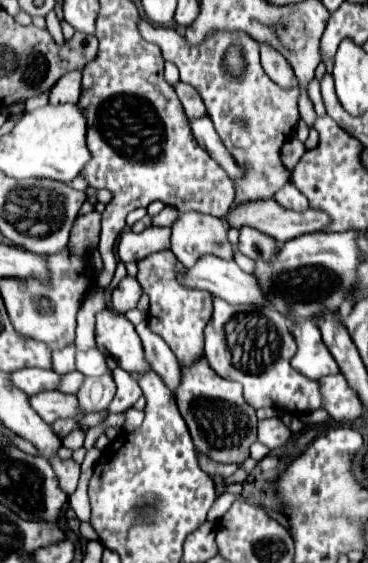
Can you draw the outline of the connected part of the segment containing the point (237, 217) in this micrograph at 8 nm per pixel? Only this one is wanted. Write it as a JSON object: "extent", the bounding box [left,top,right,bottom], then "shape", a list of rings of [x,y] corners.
{"extent":[227,198,329,244],"shape":[[[269,198],[269,200],[257,200],[253,204],[241,204],[241,206],[233,208],[227,214],[227,222],[233,228],[241,228],[241,226],[257,228],[263,234],[275,238],[279,244],[283,244],[289,238],[309,234],[309,232],[317,232],[317,230],[325,230],[329,226],[329,216],[325,212],[317,210],[317,208],[307,208],[305,212],[293,212],[293,210],[287,210],[287,208],[281,208],[281,204],[277,204],[273,198]]]}

